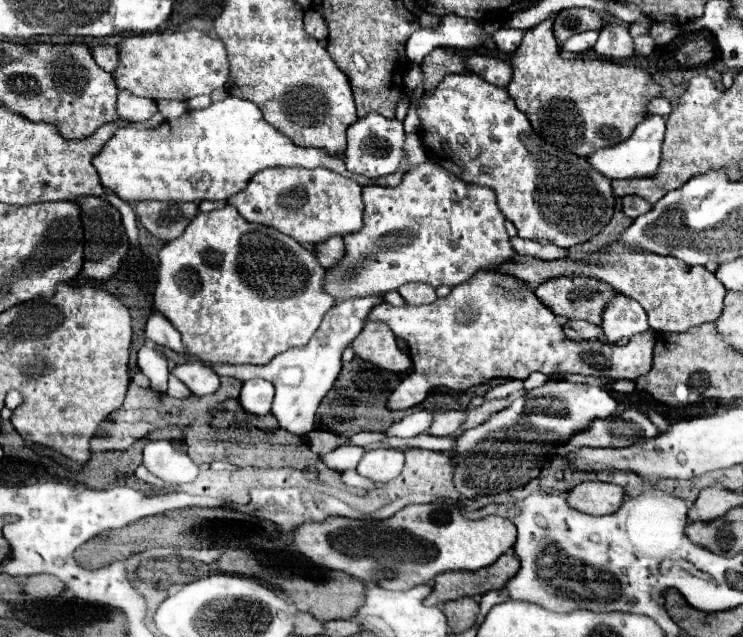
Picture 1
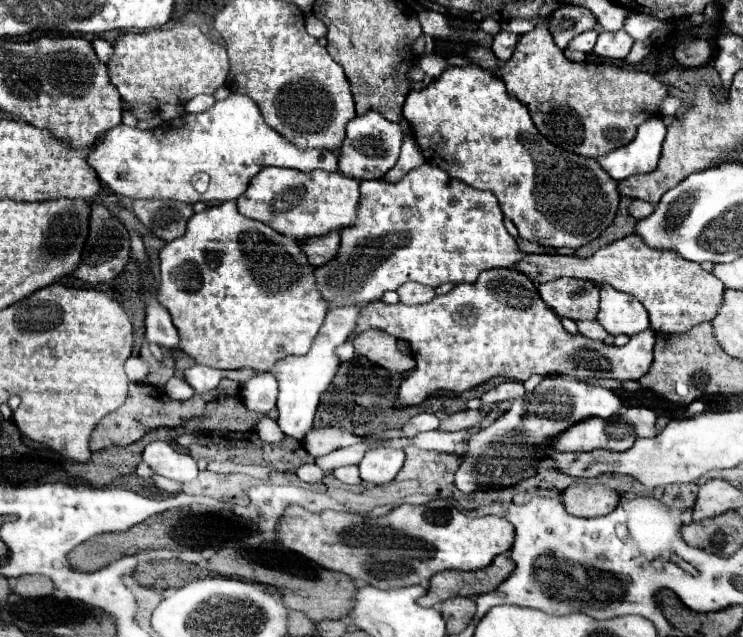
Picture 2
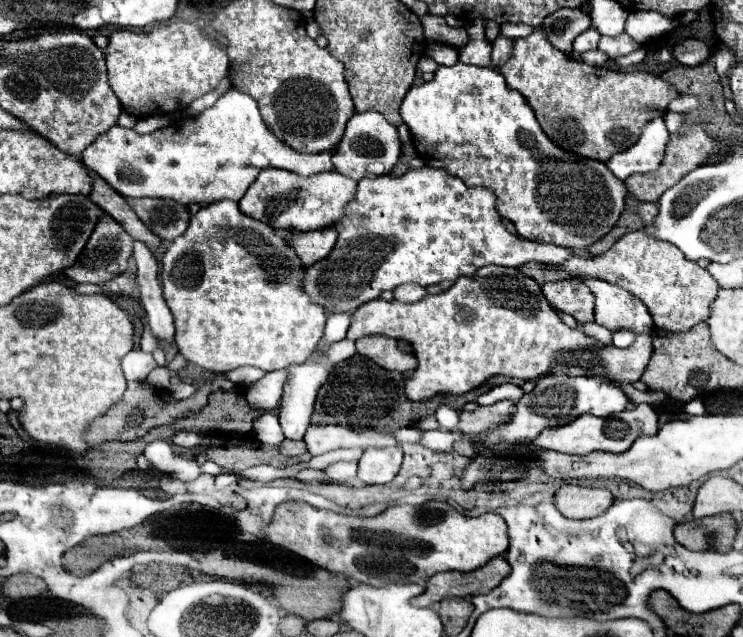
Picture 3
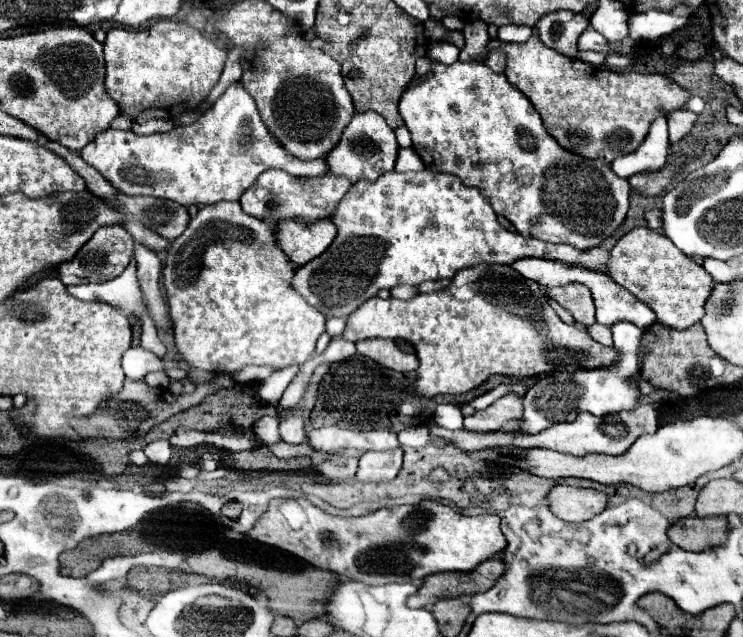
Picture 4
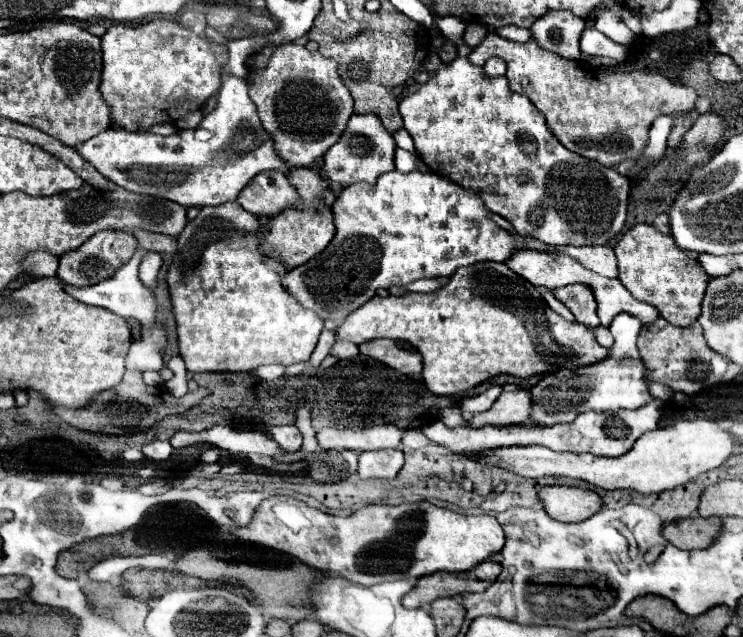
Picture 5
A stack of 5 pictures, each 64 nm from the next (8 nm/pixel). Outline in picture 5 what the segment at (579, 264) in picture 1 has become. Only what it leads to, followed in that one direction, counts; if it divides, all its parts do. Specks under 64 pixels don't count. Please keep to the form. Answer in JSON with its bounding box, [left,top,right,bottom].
[614,224,710,326]

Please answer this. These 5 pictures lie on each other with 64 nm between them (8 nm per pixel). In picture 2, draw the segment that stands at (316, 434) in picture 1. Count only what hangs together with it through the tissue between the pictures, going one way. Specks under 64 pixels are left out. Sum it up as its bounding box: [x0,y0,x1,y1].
[304,428,362,456]

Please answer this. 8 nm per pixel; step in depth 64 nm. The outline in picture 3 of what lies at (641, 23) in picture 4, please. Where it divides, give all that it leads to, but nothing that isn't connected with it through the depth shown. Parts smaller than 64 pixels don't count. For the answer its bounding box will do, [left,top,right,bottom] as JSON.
[626,12,672,44]

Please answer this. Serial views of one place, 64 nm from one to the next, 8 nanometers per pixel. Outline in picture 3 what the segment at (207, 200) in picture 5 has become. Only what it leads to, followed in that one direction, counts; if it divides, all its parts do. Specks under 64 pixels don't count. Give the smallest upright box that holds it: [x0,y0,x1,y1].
[82,88,334,206]

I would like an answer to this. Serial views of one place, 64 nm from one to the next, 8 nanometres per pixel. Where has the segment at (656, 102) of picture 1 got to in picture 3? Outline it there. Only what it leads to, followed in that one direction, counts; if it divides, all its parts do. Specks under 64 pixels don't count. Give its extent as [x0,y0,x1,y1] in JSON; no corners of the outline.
[668,96,700,112]

